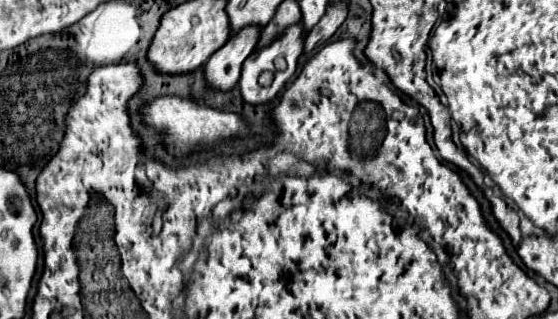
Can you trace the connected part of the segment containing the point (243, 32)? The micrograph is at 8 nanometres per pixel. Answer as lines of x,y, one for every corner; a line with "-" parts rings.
248,25
228,37
228,41
222,45
220,51
212,53
208,59
204,73
208,85
228,91
232,89
240,79
240,67
244,59
254,51
254,47
260,41
262,27

